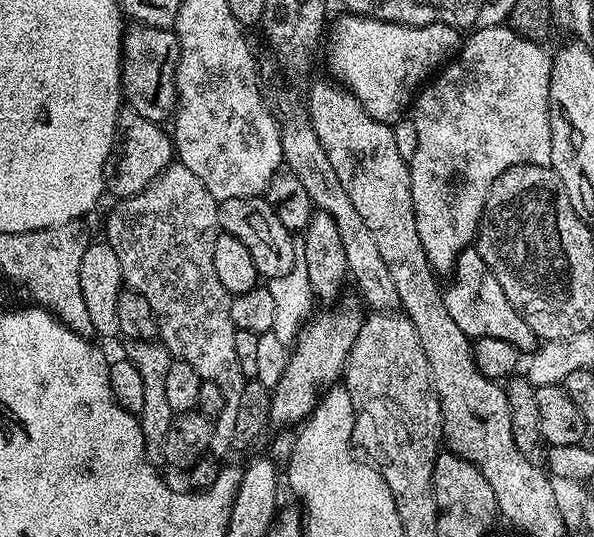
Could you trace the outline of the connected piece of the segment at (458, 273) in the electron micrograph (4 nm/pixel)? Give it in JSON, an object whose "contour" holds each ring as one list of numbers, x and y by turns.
{"contour":[[474,248,461,252,456,261,456,269,451,271,452,283,443,287,446,312,450,312,454,324,466,332,470,340,494,336,494,340,506,340,514,344,514,348,521,352,532,352,537,349,538,339,536,333,518,316,518,312,506,300,506,292,502,292,502,284,486,268,482,256]]}

